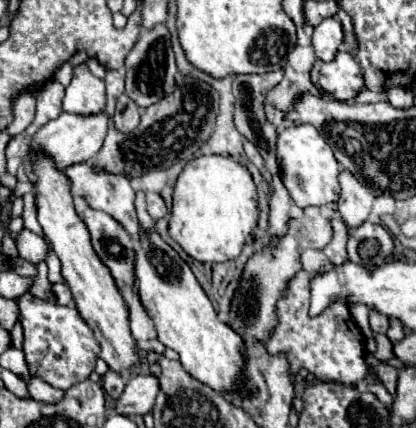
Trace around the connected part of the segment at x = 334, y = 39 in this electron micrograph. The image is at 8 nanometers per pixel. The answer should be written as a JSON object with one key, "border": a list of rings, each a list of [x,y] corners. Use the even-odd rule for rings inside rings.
{"border":[[[336,18],[322,20],[312,32],[314,54],[316,54],[316,58],[320,58],[324,62],[334,60],[342,42],[344,42],[342,26],[340,26],[340,20],[336,20]]]}

